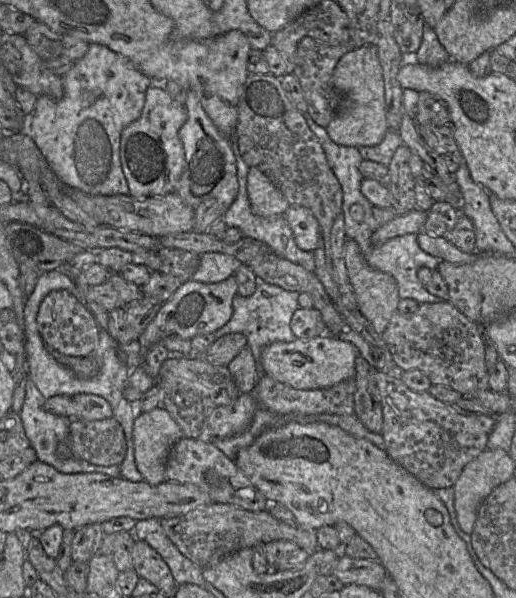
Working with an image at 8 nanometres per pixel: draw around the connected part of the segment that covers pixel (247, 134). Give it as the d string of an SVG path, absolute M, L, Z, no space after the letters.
M249 74L244 84L238 104L238 123L236 127L238 147L241 156L249 167L260 169L283 193L290 205L300 205L312 211L320 225L320 241L315 254L315 273L324 285L325 291L332 300L338 313L360 335L375 347L375 367L386 374L399 373L399 367L394 362L387 344L377 333L372 324L356 310L349 310L341 303L339 285L335 278L331 258L331 229L336 217L342 212L342 187L330 168L326 155L318 138L308 126L304 114L294 106L288 93L281 84L281 79L271 74Z

